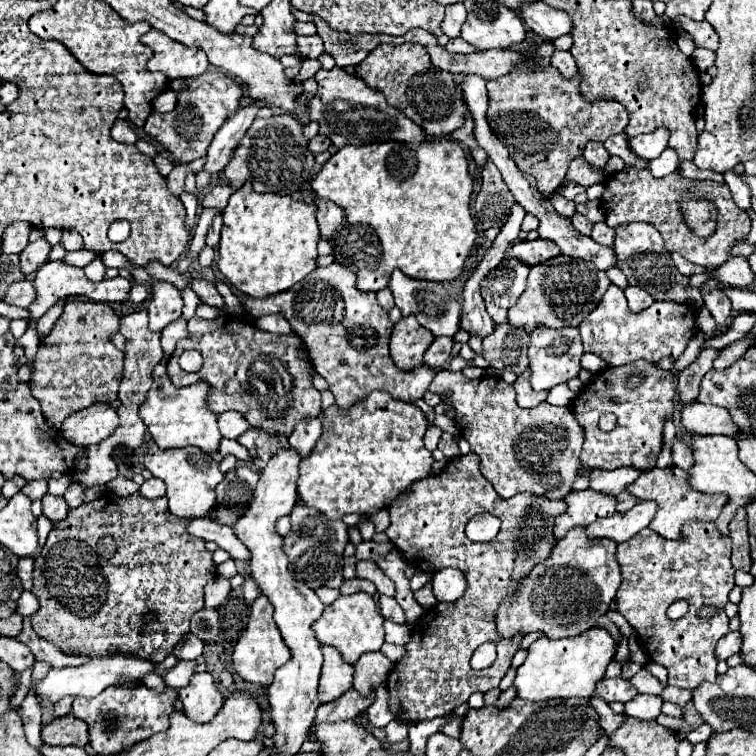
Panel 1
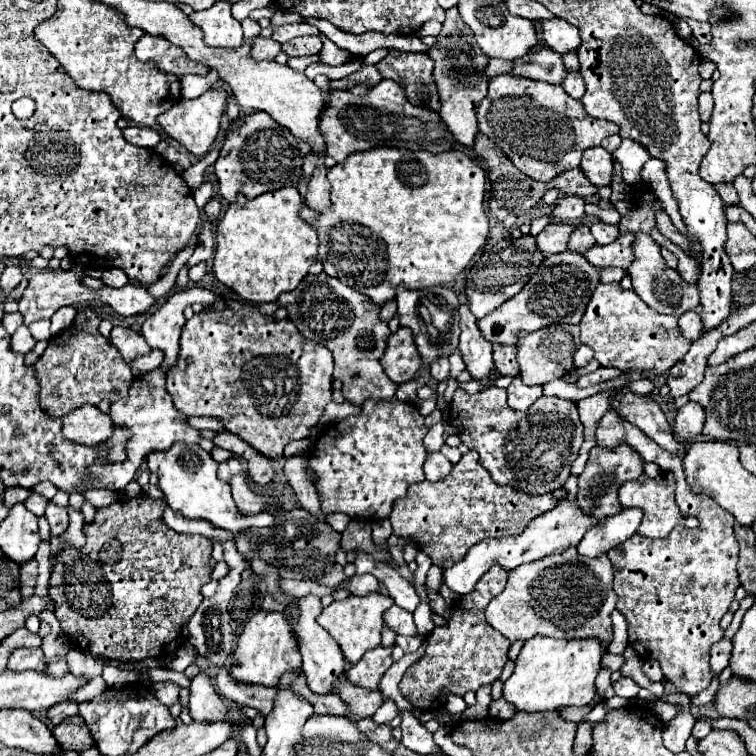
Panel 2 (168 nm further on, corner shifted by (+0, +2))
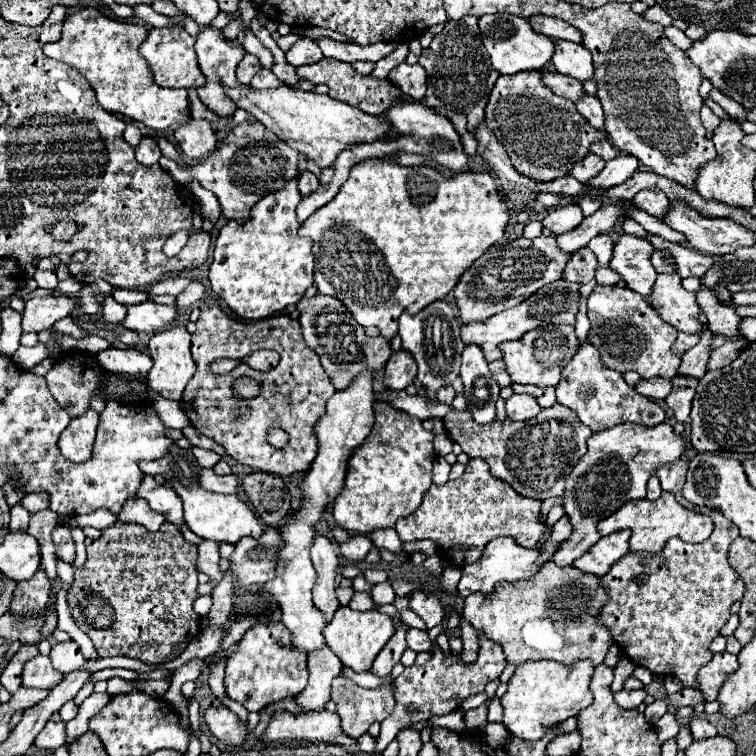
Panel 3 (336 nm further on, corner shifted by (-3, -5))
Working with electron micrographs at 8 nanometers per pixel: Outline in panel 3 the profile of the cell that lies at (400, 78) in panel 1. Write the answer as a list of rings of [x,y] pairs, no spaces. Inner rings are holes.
[[[399,64],[389,72],[389,80],[401,88],[409,98],[413,100],[421,100],[425,96],[425,82],[427,82],[427,74],[425,68],[419,64]]]

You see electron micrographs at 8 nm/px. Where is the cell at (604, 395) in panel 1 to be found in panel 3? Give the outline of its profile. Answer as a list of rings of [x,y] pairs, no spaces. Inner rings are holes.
[[[683,458],[673,464],[661,466],[657,470],[661,488],[665,492],[671,492],[681,506],[685,506],[693,512],[711,516],[711,520],[715,524],[713,534],[705,542],[699,542],[699,544],[687,544],[679,538],[673,538],[655,556],[651,556],[647,552],[643,552],[643,554],[629,552],[627,556],[623,556],[623,560],[617,560],[615,568],[611,568],[611,572],[607,576],[603,576],[603,580],[601,580],[603,588],[607,590],[607,600],[599,610],[599,624],[611,632],[615,644],[619,644],[623,654],[629,656],[637,666],[649,668],[657,676],[677,676],[685,686],[695,688],[695,676],[697,676],[699,668],[705,666],[713,656],[709,650],[709,644],[713,642],[713,638],[719,636],[719,630],[731,616],[729,606],[733,602],[741,600],[745,588],[743,588],[743,580],[739,580],[739,574],[727,564],[727,550],[729,550],[731,542],[739,536],[739,530],[725,516],[721,516],[721,512],[715,512],[715,510],[709,510],[703,506],[695,506],[683,498],[681,488],[683,488],[687,470],[688,461]]]

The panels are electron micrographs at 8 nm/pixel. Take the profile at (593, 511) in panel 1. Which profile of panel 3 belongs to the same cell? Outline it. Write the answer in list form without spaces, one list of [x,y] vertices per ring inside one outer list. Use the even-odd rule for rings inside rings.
[[[495,538],[487,544],[483,556],[475,564],[463,566],[463,576],[457,584],[457,590],[459,590],[461,598],[467,598],[471,592],[491,592],[491,588],[503,580],[515,582],[515,580],[533,576],[535,572],[539,572],[537,564],[535,564],[539,554],[541,554],[541,546],[529,550],[529,548],[521,548],[519,544],[515,544],[515,540],[511,540],[511,538]]]

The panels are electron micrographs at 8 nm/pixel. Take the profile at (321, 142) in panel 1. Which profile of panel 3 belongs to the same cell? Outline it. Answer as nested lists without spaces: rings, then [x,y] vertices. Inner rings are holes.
[[[303,172],[303,176],[299,178],[297,188],[299,188],[301,196],[307,196],[307,194],[311,194],[311,192],[315,192],[319,188],[319,180],[317,180],[317,176],[313,172]]]

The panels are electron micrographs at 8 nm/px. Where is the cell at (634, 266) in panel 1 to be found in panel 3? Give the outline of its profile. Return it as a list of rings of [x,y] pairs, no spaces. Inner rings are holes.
[[[659,276],[649,304],[679,332],[701,336],[701,332],[705,330],[699,320],[701,310],[697,304],[697,296],[695,292],[687,292],[681,286],[679,276]]]

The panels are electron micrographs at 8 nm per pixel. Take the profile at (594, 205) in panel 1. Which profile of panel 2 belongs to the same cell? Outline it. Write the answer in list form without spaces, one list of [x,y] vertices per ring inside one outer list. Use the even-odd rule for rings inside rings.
[[[568,195],[562,197],[556,207],[554,207],[554,217],[558,217],[560,221],[578,221],[584,217],[584,199],[576,197],[576,195]]]

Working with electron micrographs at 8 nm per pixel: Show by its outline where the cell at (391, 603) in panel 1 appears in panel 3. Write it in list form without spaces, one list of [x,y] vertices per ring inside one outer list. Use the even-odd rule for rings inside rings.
[[[411,628],[407,632],[407,644],[413,652],[431,652],[435,646],[435,642],[429,638],[429,634],[423,630],[417,630],[417,628]]]

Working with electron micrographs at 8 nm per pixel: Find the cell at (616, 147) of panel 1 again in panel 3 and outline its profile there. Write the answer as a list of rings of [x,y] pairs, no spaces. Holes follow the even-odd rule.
[[[597,140],[597,142],[591,144],[589,150],[591,150],[593,154],[601,156],[605,162],[607,162],[607,160],[613,160],[613,158],[617,156],[617,152],[615,152],[615,148],[613,148],[613,144],[611,144],[609,140]]]

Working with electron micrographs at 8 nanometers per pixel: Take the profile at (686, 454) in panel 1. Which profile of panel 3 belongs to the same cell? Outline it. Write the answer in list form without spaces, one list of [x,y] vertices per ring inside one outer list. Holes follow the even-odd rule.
[[[579,342],[575,356],[563,368],[561,382],[557,384],[557,402],[575,410],[579,420],[587,424],[593,432],[599,432],[617,424],[625,424],[625,422],[655,426],[665,420],[663,408],[657,402],[651,402],[649,398],[641,396],[633,386],[629,386],[621,372],[607,368],[601,362],[599,352],[589,342]]]

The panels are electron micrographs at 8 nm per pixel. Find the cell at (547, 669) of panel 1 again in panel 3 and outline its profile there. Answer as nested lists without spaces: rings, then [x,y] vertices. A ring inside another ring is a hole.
[[[535,660],[517,668],[513,678],[507,682],[507,692],[501,698],[503,706],[503,726],[511,736],[523,740],[541,740],[549,728],[555,724],[577,716],[583,708],[593,704],[593,694],[589,690],[593,664],[589,660],[579,660],[573,668],[567,668],[555,660]]]

